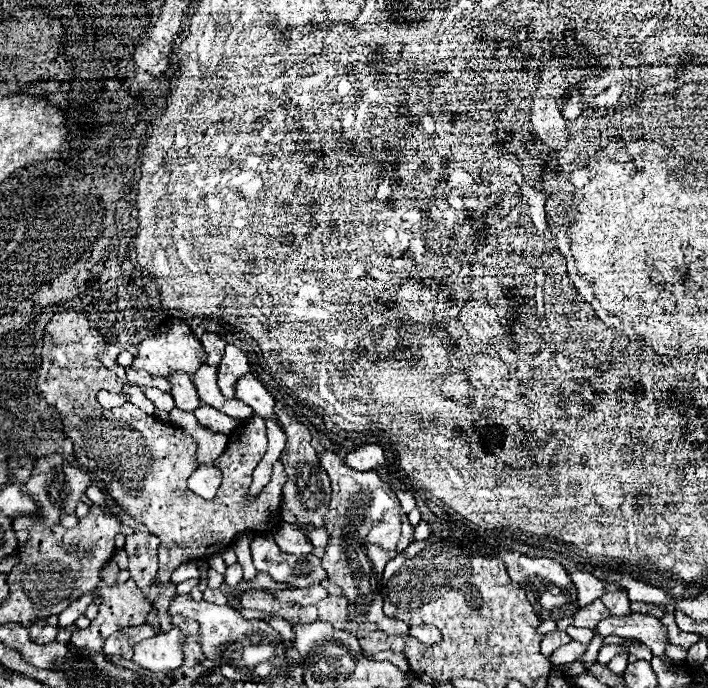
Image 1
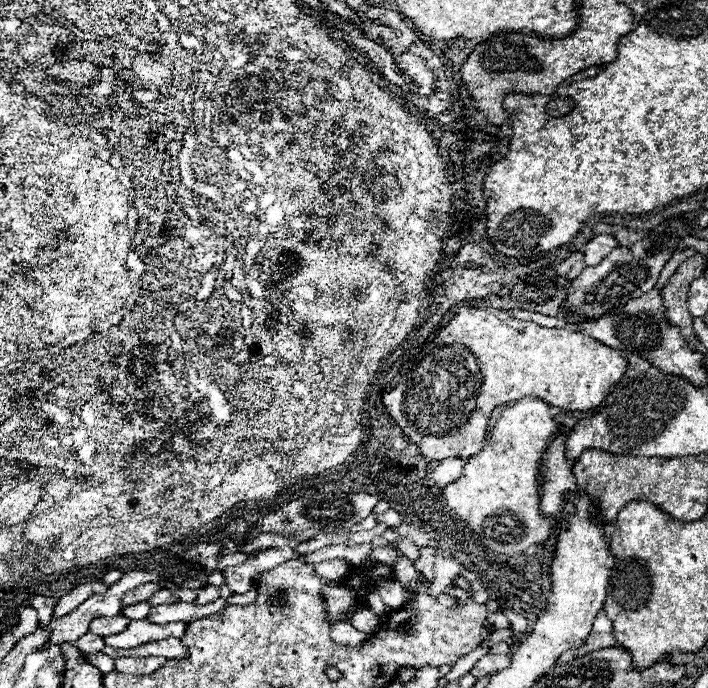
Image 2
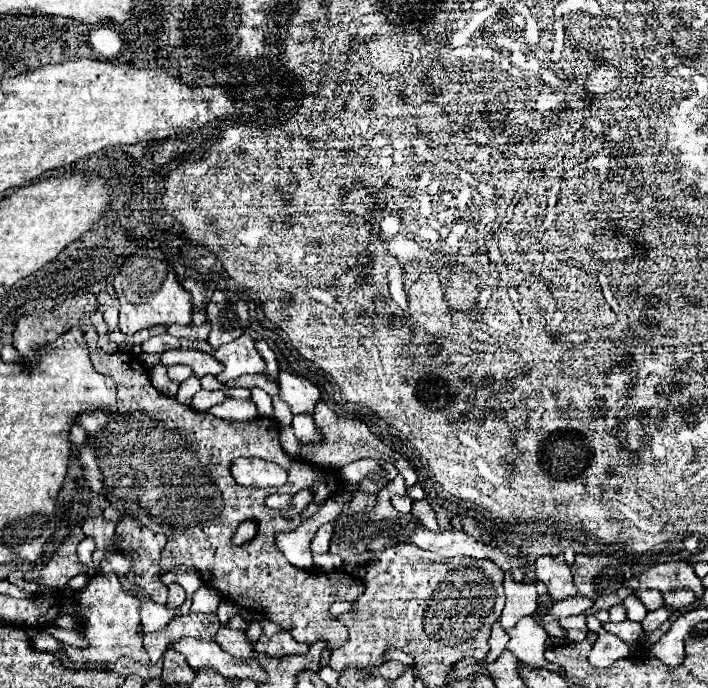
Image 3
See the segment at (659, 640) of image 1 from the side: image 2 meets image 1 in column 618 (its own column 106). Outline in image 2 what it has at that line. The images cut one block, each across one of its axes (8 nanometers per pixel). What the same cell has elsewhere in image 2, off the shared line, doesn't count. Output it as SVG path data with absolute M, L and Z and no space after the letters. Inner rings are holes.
M100 616L90 622L90 632L96 636L112 636L118 634L126 628L126 618L124 616Z

